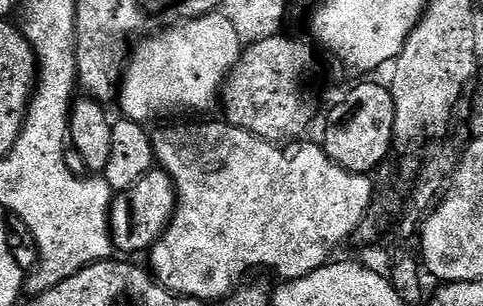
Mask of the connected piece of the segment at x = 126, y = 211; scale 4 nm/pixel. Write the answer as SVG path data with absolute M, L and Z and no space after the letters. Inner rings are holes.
M153 167L133 187L111 199L111 244L123 253L146 254L167 229L175 213L175 185L161 168Z

